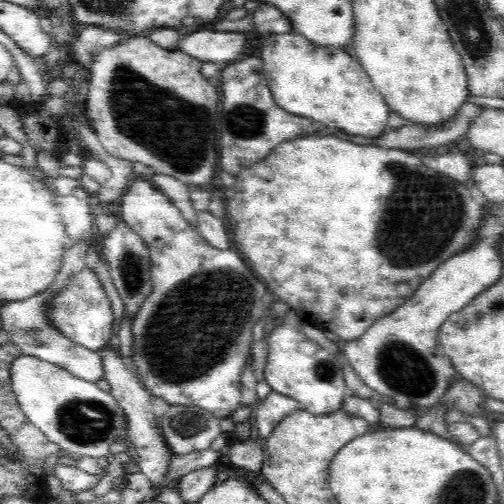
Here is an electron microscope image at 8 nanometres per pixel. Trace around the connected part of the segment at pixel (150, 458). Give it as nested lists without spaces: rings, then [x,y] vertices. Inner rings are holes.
[[[109,345],[101,348],[97,353],[102,358],[102,365],[104,365],[104,379],[108,384],[110,384],[110,394],[117,401],[117,404],[124,410],[124,416],[128,419],[128,429],[126,429],[126,443],[128,445],[128,449],[132,454],[138,454],[138,458],[140,458],[140,472],[146,474],[146,477],[150,479],[152,484],[157,486],[161,486],[161,489],[158,491],[158,494],[163,490],[168,488],[167,483],[170,483],[170,488],[172,486],[177,486],[177,484],[172,484],[172,481],[164,480],[166,478],[166,472],[168,472],[168,462],[170,462],[170,458],[172,458],[172,451],[168,447],[168,442],[162,440],[162,430],[159,426],[159,421],[154,418],[154,414],[152,414],[152,404],[150,404],[150,394],[145,389],[142,383],[137,381],[135,374],[133,374],[133,370],[128,368],[128,364],[124,364],[125,360],[118,351],[114,351]]]

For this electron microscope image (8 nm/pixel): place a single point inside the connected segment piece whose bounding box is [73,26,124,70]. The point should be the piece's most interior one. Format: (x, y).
(91, 40)

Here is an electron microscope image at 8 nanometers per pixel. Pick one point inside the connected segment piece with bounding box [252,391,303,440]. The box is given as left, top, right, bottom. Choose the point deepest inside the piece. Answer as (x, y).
(269, 412)

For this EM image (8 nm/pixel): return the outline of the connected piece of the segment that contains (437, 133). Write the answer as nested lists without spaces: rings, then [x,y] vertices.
[[[464,104],[460,112],[455,114],[455,118],[450,123],[444,123],[443,127],[420,127],[420,125],[404,125],[399,129],[386,128],[378,138],[378,144],[384,148],[432,148],[432,146],[442,146],[450,142],[460,142],[456,140],[458,136],[467,133],[467,126],[476,118],[476,115],[484,107]]]

